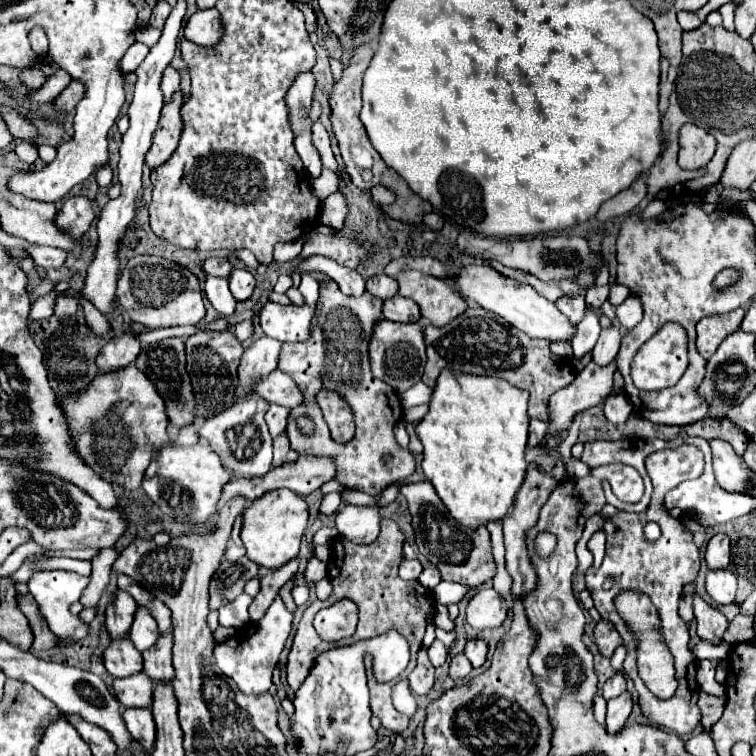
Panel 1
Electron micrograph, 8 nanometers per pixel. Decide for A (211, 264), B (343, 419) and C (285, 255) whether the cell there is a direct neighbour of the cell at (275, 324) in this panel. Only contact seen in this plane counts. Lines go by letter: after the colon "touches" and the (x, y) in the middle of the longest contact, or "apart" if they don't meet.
A: apart
B: apart
C: apart

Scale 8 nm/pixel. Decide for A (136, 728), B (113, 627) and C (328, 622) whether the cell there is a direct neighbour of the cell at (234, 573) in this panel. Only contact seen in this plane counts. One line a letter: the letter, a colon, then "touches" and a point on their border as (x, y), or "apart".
A: apart
B: apart
C: apart

